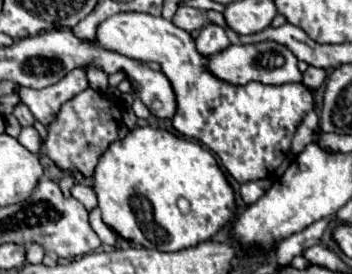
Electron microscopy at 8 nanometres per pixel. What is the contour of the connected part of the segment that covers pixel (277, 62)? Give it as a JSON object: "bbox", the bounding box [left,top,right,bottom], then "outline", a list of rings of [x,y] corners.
{"bbox":[206,41,302,85],"outline":[[[260,41],[260,43],[228,45],[224,51],[210,57],[206,67],[214,77],[230,85],[248,85],[250,81],[258,81],[264,85],[286,85],[286,83],[300,83],[302,75],[296,65],[298,59],[292,51],[288,51],[288,47],[276,41]]]}

